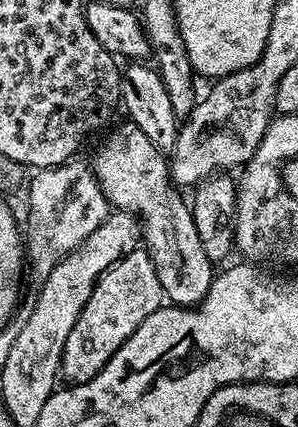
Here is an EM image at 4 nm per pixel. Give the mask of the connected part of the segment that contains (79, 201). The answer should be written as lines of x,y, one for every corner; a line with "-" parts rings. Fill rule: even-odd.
78,163
39,168
31,175
30,209
26,220
24,216
24,256
35,285
42,285
53,268
110,217
112,205
102,193
93,167

